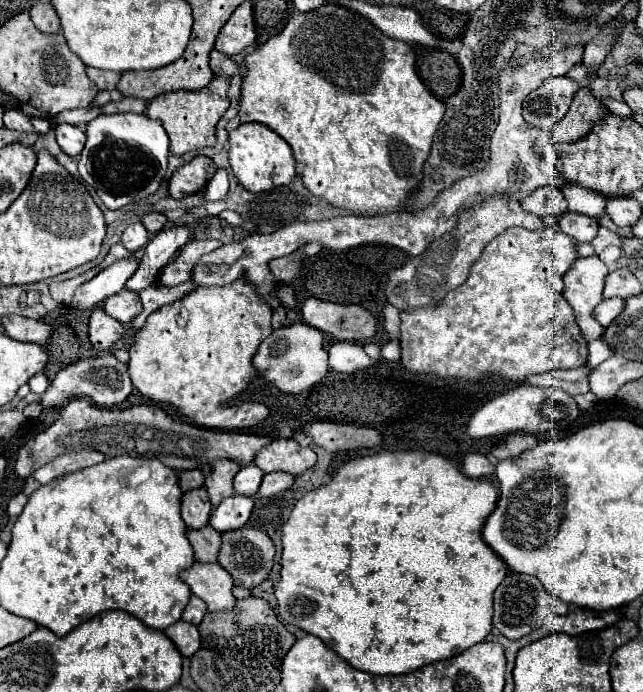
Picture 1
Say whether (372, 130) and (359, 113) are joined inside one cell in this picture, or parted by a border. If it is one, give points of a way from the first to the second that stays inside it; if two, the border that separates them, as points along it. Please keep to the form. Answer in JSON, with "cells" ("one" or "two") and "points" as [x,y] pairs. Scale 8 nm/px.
{"cells":"one","points":[[363,125]]}

